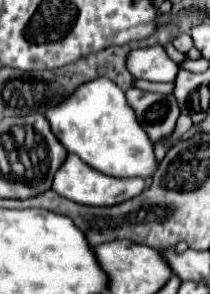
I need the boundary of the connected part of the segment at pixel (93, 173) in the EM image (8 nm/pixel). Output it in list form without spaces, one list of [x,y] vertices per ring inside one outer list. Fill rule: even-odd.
[[[69,154],[55,174],[53,190],[57,194],[61,194],[63,198],[69,198],[77,204],[113,206],[113,204],[121,204],[121,202],[131,200],[137,194],[141,194],[145,190],[145,180],[143,178],[109,178],[107,174],[97,174],[97,170],[93,170],[91,166],[81,162],[81,158],[77,158],[75,154]]]

